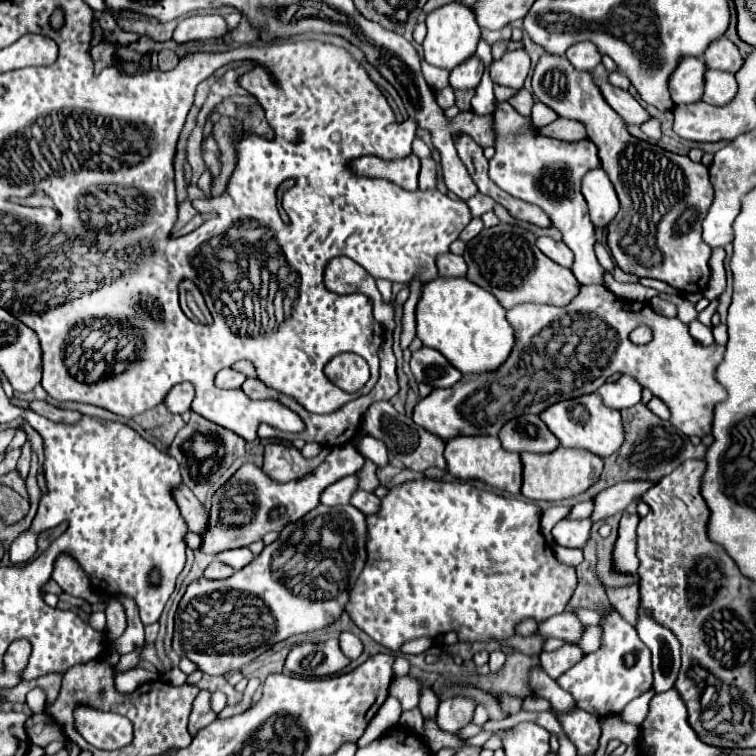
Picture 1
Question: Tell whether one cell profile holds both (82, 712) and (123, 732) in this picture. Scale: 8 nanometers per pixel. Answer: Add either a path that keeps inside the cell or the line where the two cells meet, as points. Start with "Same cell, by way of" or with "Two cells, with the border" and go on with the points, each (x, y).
Same cell, by way of (122, 724)

